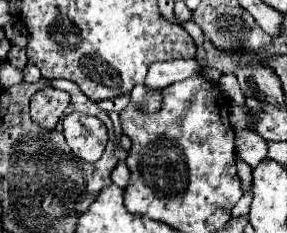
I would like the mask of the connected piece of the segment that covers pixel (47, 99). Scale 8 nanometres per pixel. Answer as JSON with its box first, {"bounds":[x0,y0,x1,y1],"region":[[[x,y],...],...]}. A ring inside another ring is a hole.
{"bounds":[31,91,65,129],"region":[[[39,91],[31,99],[31,119],[43,129],[55,129],[59,117],[65,111],[65,101],[61,91]]]}

